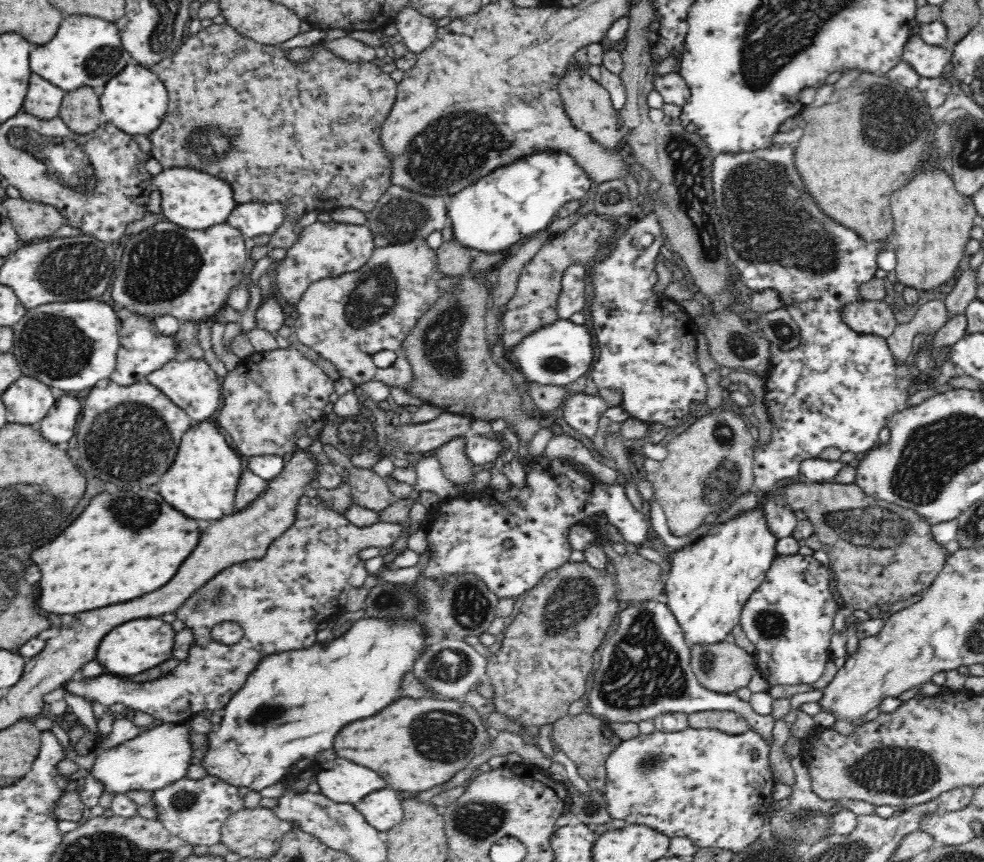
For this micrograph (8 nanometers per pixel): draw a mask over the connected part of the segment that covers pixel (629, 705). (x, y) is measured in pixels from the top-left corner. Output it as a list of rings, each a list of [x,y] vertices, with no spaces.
[[[661,598],[659,600],[650,600],[650,602],[638,602],[638,604],[631,604],[624,610],[618,613],[618,628],[616,628],[616,632],[614,632],[613,636],[606,637],[606,642],[603,642],[602,650],[600,650],[600,664],[598,666],[598,670],[594,671],[594,680],[593,686],[590,690],[590,696],[588,697],[589,704],[587,705],[588,711],[599,718],[605,719],[608,718],[611,722],[642,722],[642,720],[650,720],[656,718],[656,716],[669,712],[685,712],[686,714],[692,713],[704,713],[705,711],[727,711],[731,710],[737,712],[739,715],[742,715],[744,719],[750,723],[751,728],[754,729],[754,732],[758,733],[764,741],[769,742],[771,745],[773,742],[773,734],[772,728],[774,728],[773,719],[774,716],[772,714],[762,716],[760,714],[756,714],[752,705],[749,702],[744,702],[741,698],[738,698],[735,693],[730,694],[720,694],[718,691],[708,690],[706,687],[702,686],[696,675],[693,673],[691,667],[691,646],[687,644],[684,638],[684,633],[682,633],[682,627],[678,626],[678,621],[676,621],[676,617],[674,617],[674,613],[670,612],[668,609],[668,605]]]

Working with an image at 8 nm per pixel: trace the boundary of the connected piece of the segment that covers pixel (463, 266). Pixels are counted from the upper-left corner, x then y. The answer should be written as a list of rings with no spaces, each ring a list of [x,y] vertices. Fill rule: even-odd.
[[[456,238],[444,241],[435,252],[438,271],[442,275],[451,277],[467,275],[470,271],[470,264],[476,256],[476,252],[463,246],[460,241],[456,241]]]

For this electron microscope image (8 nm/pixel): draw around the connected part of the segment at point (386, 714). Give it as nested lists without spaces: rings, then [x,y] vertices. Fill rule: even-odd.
[[[406,697],[372,718],[344,726],[334,750],[340,758],[382,774],[392,789],[418,793],[448,782],[490,742],[484,717],[464,700]]]

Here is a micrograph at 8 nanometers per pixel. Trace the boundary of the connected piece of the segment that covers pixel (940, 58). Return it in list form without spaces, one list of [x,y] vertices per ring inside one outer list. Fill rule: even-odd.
[[[919,35],[911,36],[905,45],[901,60],[910,64],[921,77],[938,78],[952,60],[952,50],[947,46],[930,46]]]

